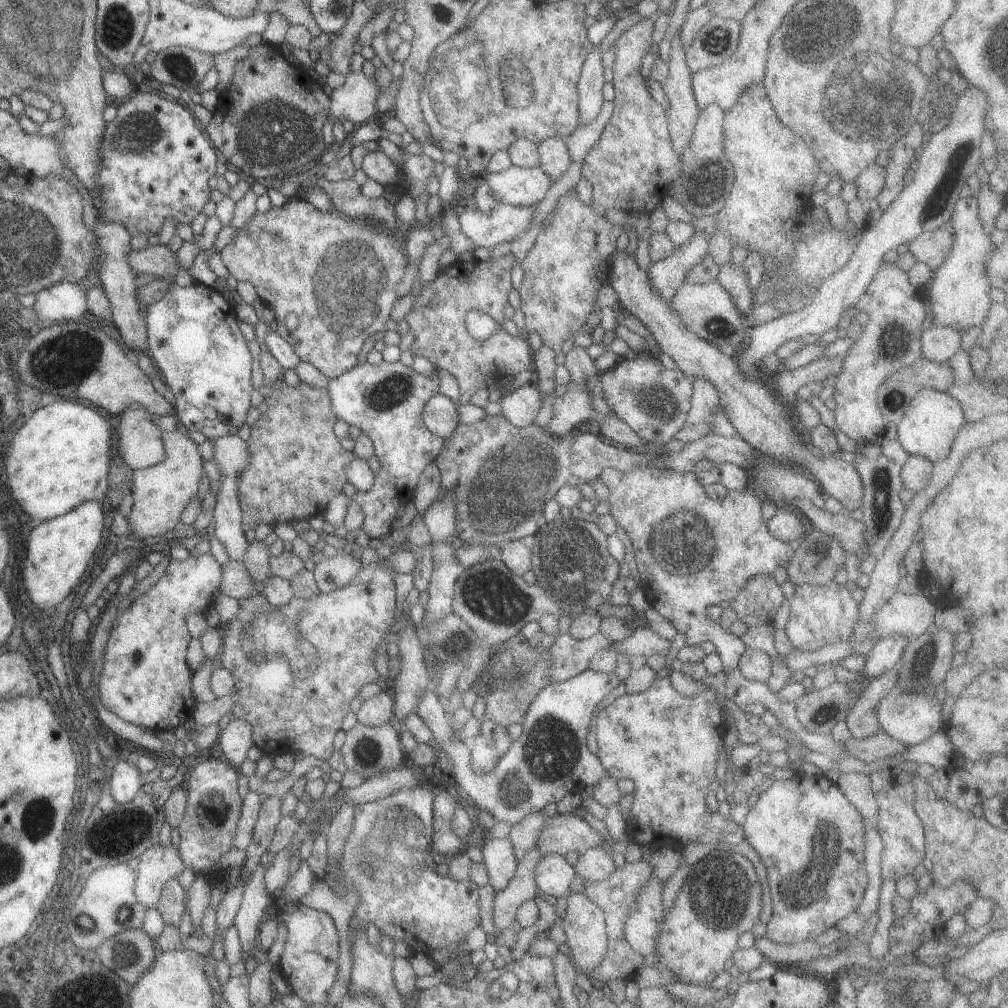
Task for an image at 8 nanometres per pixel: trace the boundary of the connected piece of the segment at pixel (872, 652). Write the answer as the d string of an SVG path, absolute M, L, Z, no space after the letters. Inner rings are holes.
M887 636L879 639L865 654L863 672L869 679L893 670L899 663L901 652L908 639L905 636Z

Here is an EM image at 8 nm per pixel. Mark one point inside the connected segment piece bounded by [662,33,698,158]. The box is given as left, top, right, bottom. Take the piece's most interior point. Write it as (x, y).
(681, 116)

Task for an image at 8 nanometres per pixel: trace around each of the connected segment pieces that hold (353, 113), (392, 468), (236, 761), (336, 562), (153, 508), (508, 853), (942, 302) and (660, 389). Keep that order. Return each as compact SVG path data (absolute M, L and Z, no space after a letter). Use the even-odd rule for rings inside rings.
M348 71L345 82L328 96L327 117L332 121L349 120L354 126L378 115L375 100L380 91L373 75Z
M383 361L377 366L365 362L329 379L325 386L335 419L363 432L369 438L373 455L379 463L371 488L367 492L356 490L349 496L363 514L360 530L370 539L378 539L388 532L387 527L396 510L411 502L421 472L425 466L434 463L442 450L443 440L433 436L421 423L425 402L438 393L438 377L435 369L430 376L424 376L400 361L392 364Z
M231 718L219 731L215 747L225 756L228 764L238 769L246 759L247 752L253 747L252 726L245 720Z
M337 551L331 558L324 556L313 566L312 576L321 594L329 594L351 582L361 570L361 562L355 555Z
M163 431L161 434L161 442L163 442L163 450L165 456L161 462L157 462L154 466L143 469L135 469L130 480L131 498L134 504L131 504L131 512L127 514L126 522L129 526L129 532L137 540L143 540L148 537L172 535L174 526L178 523L181 512L186 508L187 504L196 496L197 488L202 472L203 460L197 452L197 444L189 438L177 431Z
M487 837L482 853L482 864L485 866L488 886L494 892L511 880L516 870L517 860L513 856L513 846L507 838L490 839Z
M969 195L958 198L953 205L949 229L953 242L943 262L932 271L929 281L929 302L927 309L935 326L946 326L956 331L976 332L987 318L989 310L989 282L986 265L989 260L989 234L983 231L977 214L976 197Z
M641 352L621 357L611 368L599 373L603 400L609 406L610 413L627 424L641 440L659 448L673 439L685 421L692 392L691 380L677 368L667 370L649 354Z

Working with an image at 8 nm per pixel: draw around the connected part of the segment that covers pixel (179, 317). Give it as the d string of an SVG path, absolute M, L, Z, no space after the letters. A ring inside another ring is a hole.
M192 282L185 288L170 283L167 292L156 302L147 305L144 324L148 356L152 358L158 374L173 393L173 414L188 433L201 433L205 439L236 435L245 423L250 406L251 355L246 341L241 336L233 314L232 305L215 288Z

